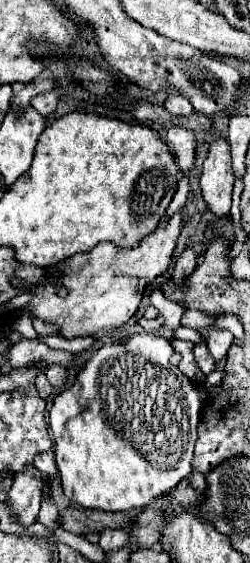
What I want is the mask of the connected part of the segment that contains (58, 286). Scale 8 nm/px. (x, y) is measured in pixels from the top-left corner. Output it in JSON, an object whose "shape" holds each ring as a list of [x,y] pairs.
{"shape":[[[179,210],[171,218],[161,220],[159,226],[131,250],[123,250],[113,242],[101,242],[89,252],[75,254],[49,270],[49,280],[37,286],[29,286],[35,294],[29,304],[31,312],[59,326],[59,334],[65,338],[91,336],[103,328],[117,328],[125,324],[139,308],[143,292],[155,282],[157,276],[167,272],[177,238],[183,230],[185,212]]]}

